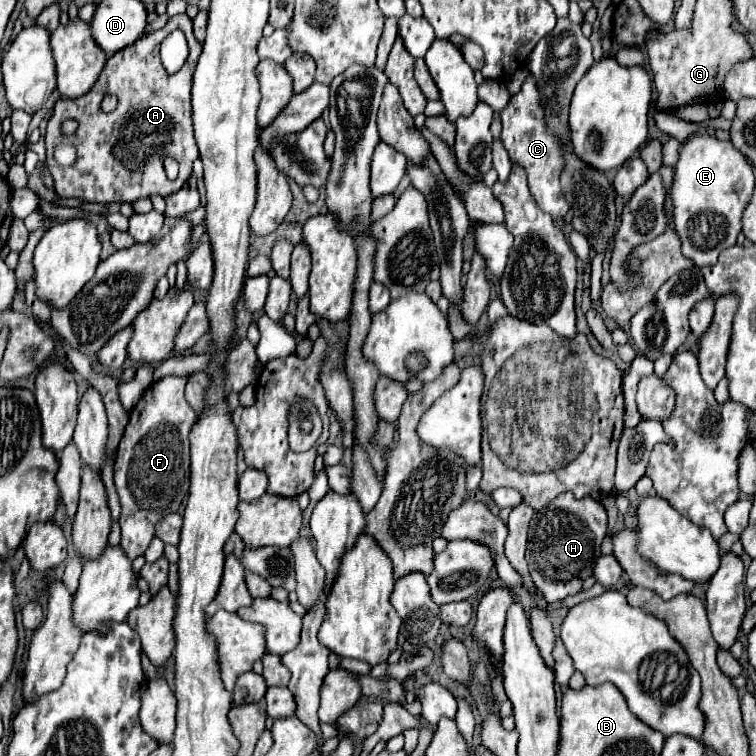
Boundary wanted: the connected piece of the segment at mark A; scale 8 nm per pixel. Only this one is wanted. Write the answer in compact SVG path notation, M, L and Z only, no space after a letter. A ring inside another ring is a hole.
M186 13L172 17L166 27L144 35L138 43L114 53L106 61L106 71L98 77L94 87L78 99L58 99L46 129L46 163L54 179L54 191L58 197L74 197L90 203L134 203L150 195L170 195L182 189L192 173L192 163L200 157L192 129L192 73L198 63L202 45L192 35L192 21ZM174 29L182 29L190 55L184 67L170 75L160 63L160 41ZM106 95L118 97L118 107L112 113L104 113L100 103ZM74 119L78 129L66 137L78 151L78 159L70 167L60 167L54 161L54 147L62 141L62 123ZM176 157L180 163L180 175L176 181L166 179L162 161Z

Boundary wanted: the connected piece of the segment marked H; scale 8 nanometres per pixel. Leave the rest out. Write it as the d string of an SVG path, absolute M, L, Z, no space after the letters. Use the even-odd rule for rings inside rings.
M562 493L558 499L534 513L528 531L526 561L530 575L548 605L562 601L566 595L582 591L584 579L592 575L592 567L600 557L600 545L606 537L608 513L594 497L576 499Z

